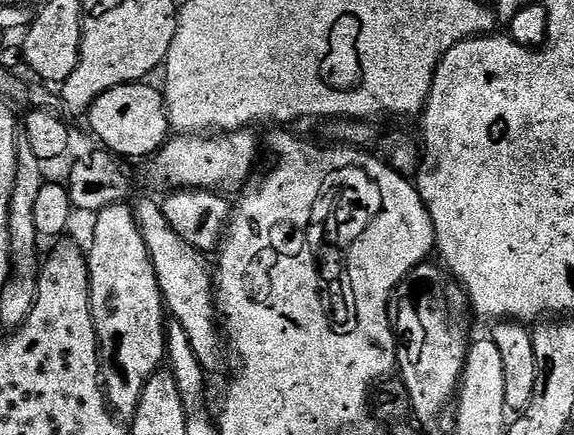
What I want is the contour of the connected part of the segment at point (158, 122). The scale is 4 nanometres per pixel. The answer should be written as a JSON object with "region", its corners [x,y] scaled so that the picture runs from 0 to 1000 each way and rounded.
{"region":[[[256,186],[220,191],[179,209],[159,244],[159,301],[179,326],[174,331],[202,361],[254,368],[268,359],[294,317],[298,280],[291,276],[284,211],[275,198],[261,200],[260,193]]]}

